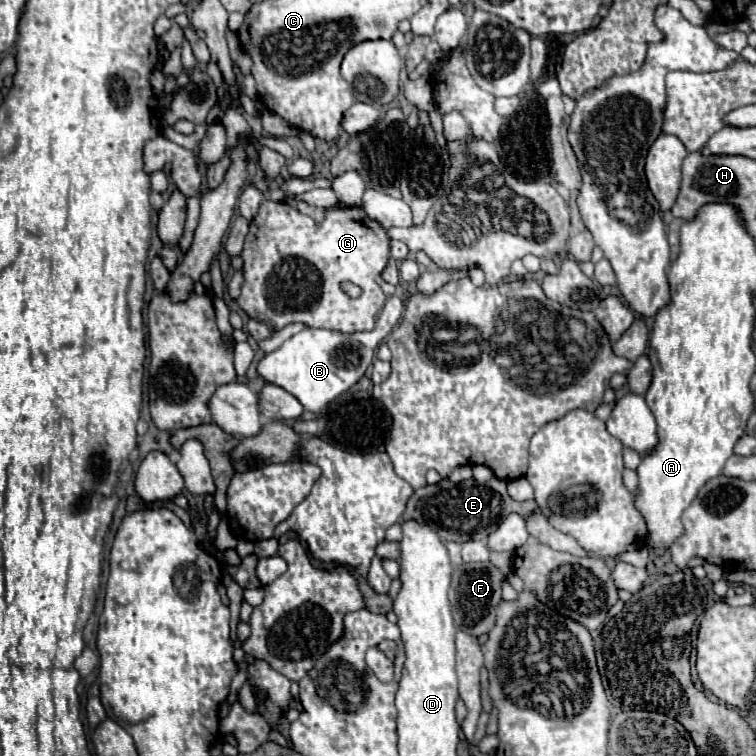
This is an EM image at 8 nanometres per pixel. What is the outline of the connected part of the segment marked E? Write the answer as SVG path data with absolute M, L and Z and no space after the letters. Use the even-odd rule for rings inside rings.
M497 477L489 479L487 483L477 483L475 479L469 479L459 485L445 479L437 485L427 485L423 489L417 489L411 495L403 517L417 519L421 523L431 523L443 541L465 543L469 539L487 539L489 533L493 533L497 529L499 521L505 519L509 513L527 515L535 509L537 509L535 501L519 503L519 501L511 499L507 493L505 481L501 481Z

